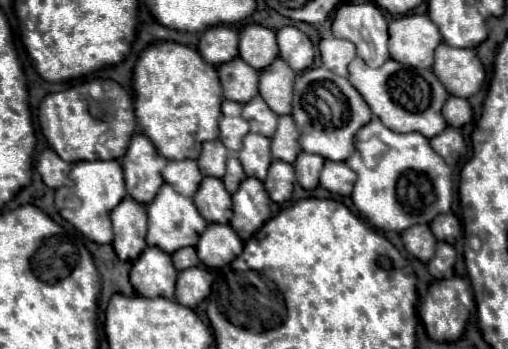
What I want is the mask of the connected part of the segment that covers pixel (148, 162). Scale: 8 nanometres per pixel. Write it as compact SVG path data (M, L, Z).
M135 134L127 154L121 158L127 194L141 204L149 204L161 184L167 183L161 176L167 162L169 160L158 154L145 134Z

